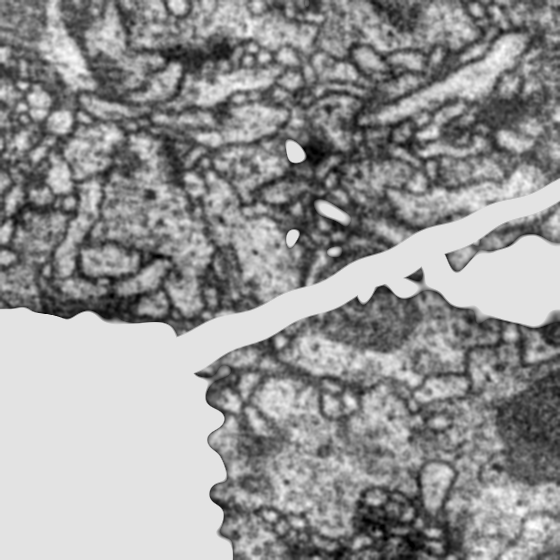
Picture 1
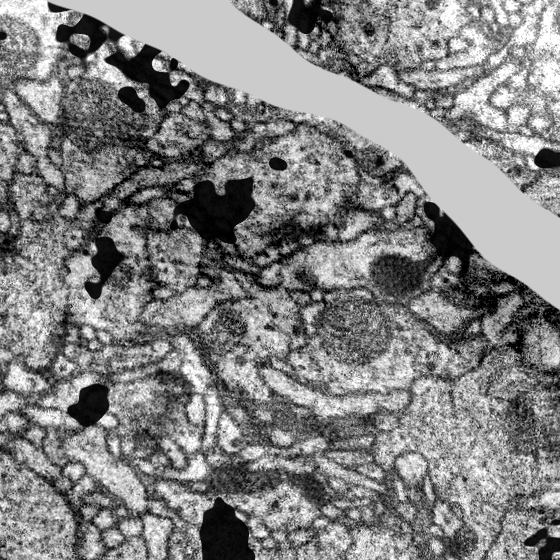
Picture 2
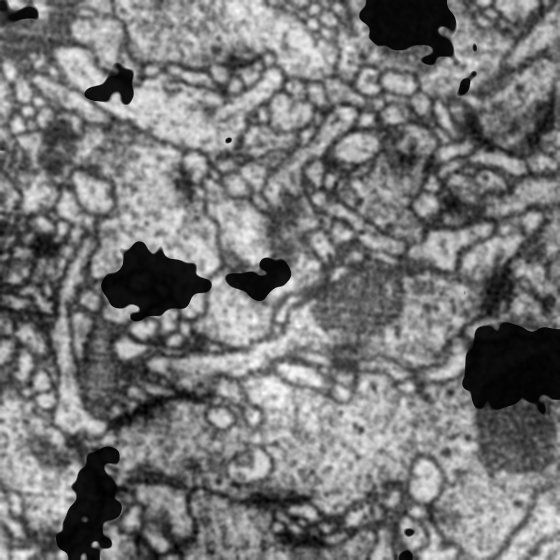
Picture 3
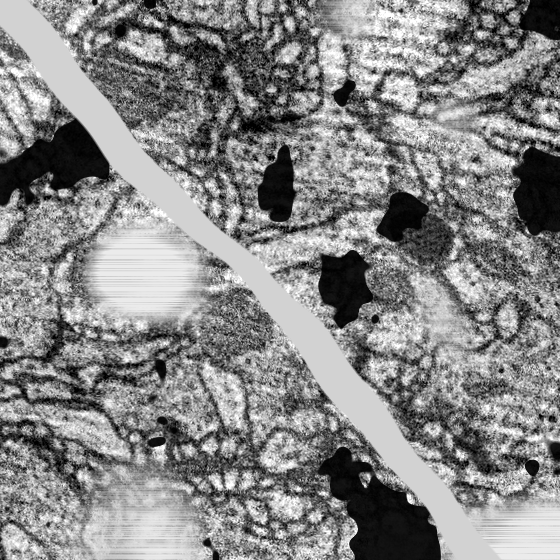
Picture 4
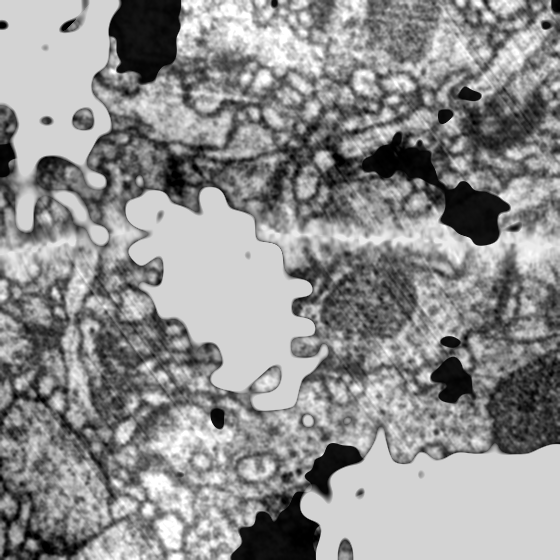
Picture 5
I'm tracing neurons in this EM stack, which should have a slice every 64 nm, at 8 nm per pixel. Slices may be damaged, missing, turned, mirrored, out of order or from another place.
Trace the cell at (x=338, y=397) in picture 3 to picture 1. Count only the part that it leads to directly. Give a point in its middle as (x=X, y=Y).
(x=332, y=407)

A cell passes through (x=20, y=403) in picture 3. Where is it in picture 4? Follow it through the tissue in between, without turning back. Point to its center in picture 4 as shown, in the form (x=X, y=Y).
(x=24, y=486)

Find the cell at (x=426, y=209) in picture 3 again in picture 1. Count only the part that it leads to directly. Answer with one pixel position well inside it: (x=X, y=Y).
(x=419, y=184)

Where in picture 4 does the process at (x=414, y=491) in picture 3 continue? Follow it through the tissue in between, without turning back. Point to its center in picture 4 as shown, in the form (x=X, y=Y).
(x=430, y=431)

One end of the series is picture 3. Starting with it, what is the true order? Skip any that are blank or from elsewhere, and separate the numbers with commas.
3, 5, 1, 2, 4

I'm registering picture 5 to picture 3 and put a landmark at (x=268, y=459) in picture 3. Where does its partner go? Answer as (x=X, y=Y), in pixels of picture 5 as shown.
(x=276, y=459)

